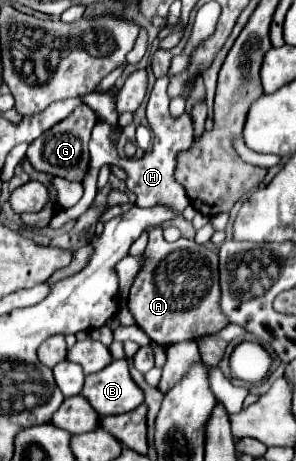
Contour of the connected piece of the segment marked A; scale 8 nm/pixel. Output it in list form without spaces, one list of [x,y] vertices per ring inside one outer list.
[[[149,229],[145,261],[137,273],[131,293],[129,311],[137,325],[157,345],[173,345],[219,333],[229,319],[219,311],[219,257],[205,245],[181,237],[175,243],[163,239],[163,229]]]

